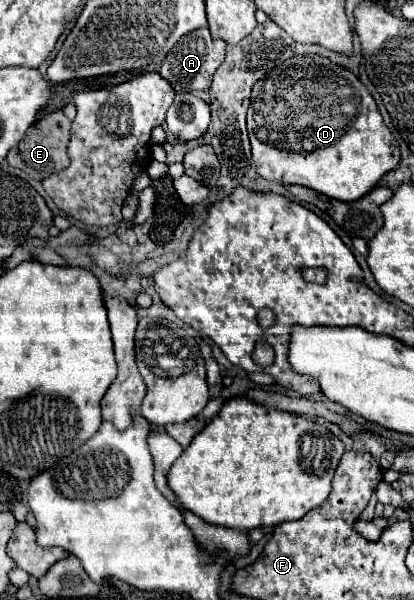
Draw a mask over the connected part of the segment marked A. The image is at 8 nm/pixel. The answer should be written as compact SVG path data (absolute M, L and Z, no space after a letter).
M201 27L193 33L187 33L185 37L181 37L181 41L177 41L177 45L167 53L163 67L161 67L161 77L167 79L173 89L177 93L183 91L205 91L211 87L213 75L217 71L217 67L223 63L225 59L225 41L215 41L209 33L207 27Z

